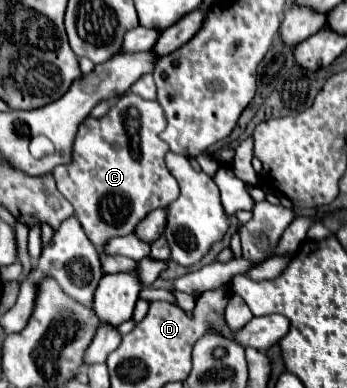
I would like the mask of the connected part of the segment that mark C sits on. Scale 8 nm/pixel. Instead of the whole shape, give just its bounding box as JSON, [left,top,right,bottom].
[53,94,179,246]

